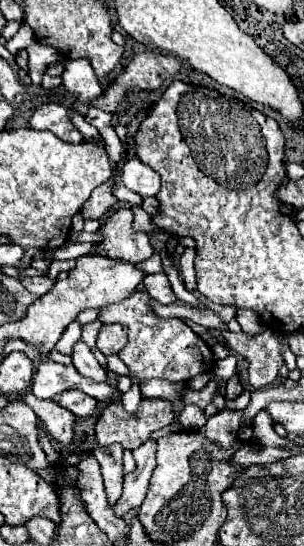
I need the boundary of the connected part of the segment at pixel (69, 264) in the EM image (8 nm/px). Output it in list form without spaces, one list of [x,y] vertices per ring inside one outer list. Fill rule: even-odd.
[[[53,260],[49,266],[49,276],[55,278],[61,270],[73,270],[75,268],[75,260]]]

